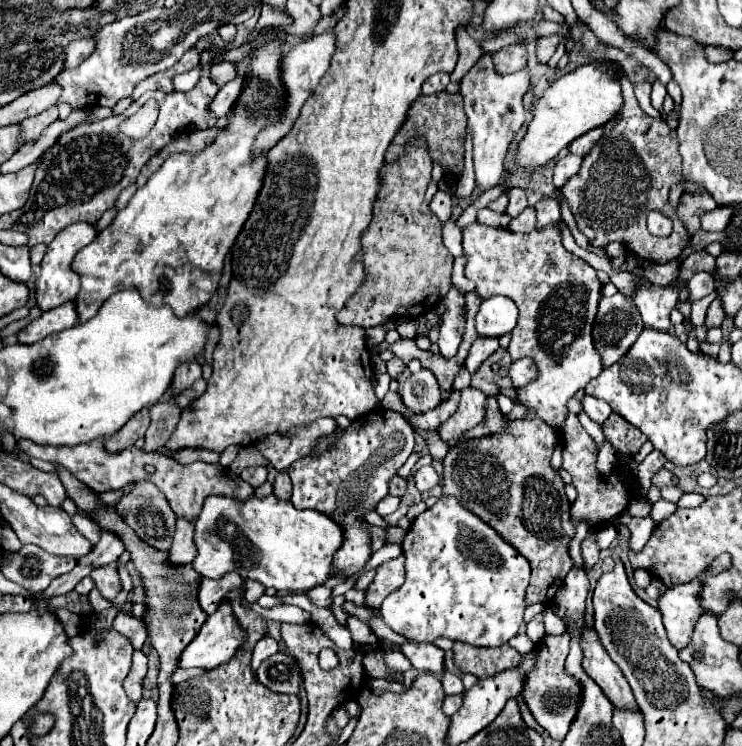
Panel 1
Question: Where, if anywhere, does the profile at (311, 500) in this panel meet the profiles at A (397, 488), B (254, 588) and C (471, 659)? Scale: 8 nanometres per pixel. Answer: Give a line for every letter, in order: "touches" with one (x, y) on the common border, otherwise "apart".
A: touches (388, 483)
B: apart
C: apart

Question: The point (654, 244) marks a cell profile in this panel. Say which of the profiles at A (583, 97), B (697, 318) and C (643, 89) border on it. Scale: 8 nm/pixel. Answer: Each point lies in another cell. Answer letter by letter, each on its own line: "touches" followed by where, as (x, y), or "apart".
A: touches (622, 100)
B: apart
C: touches (641, 107)

